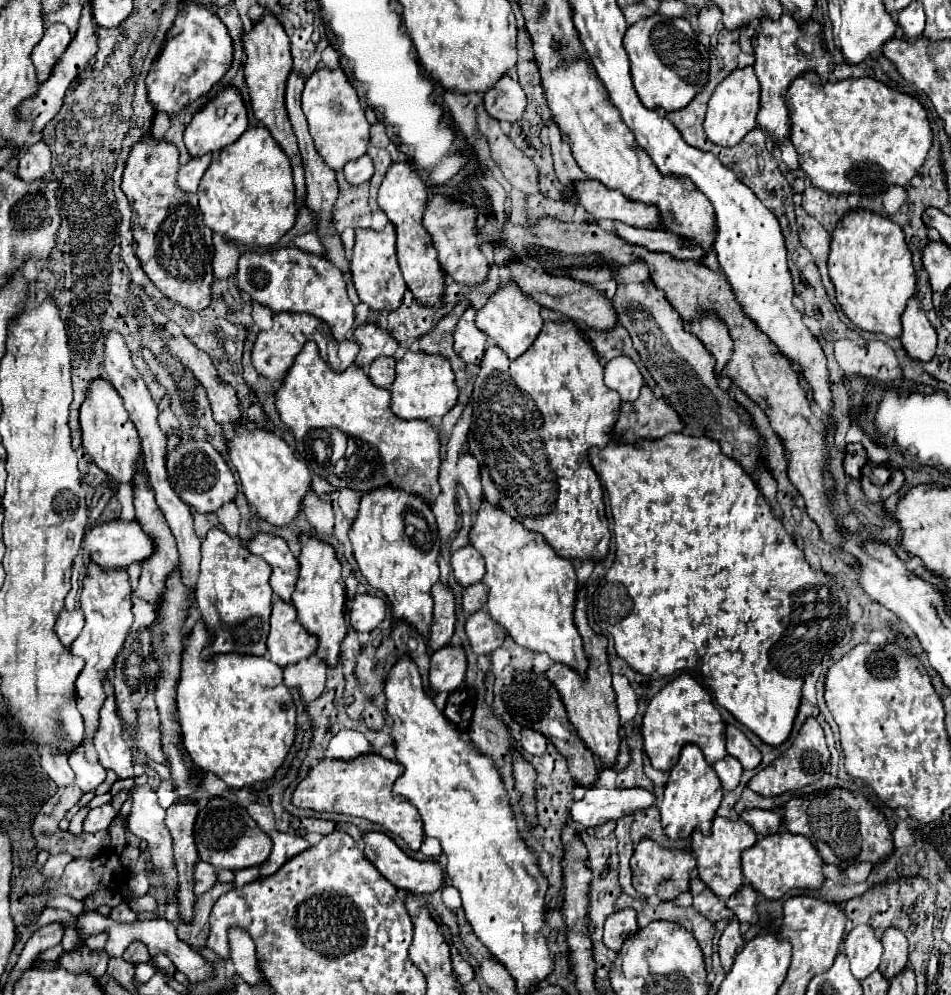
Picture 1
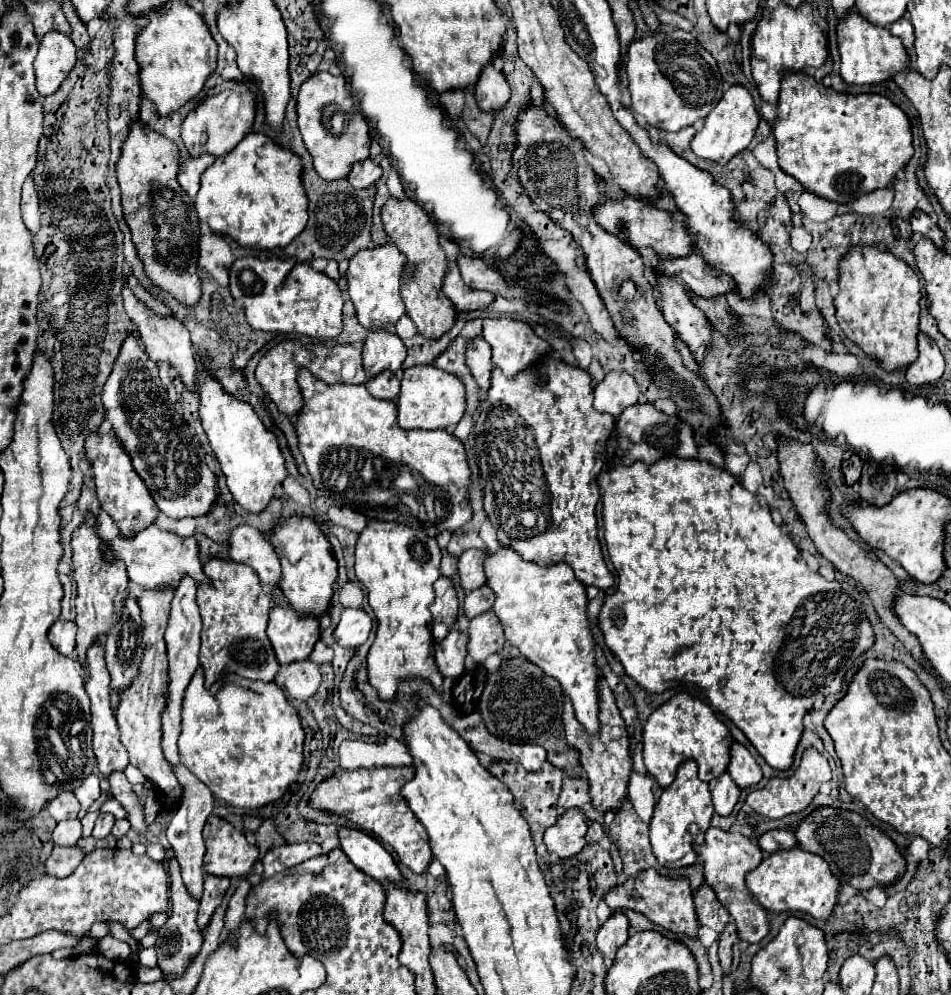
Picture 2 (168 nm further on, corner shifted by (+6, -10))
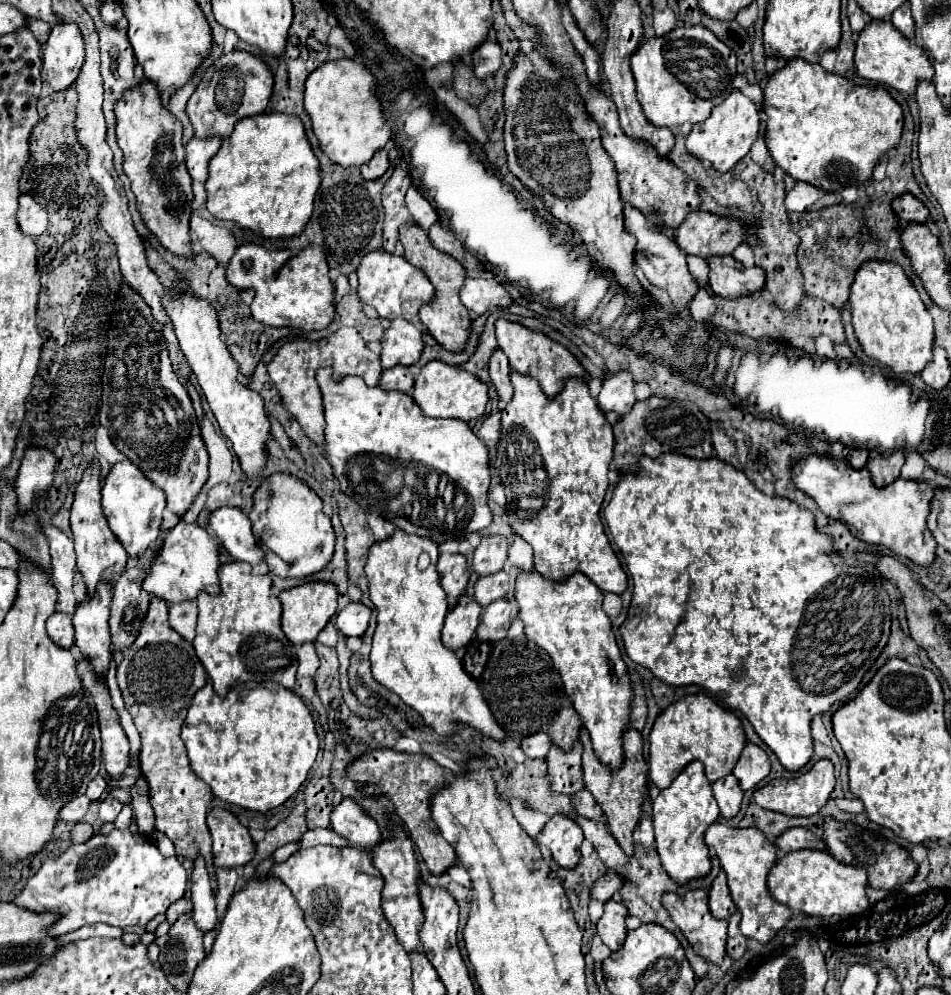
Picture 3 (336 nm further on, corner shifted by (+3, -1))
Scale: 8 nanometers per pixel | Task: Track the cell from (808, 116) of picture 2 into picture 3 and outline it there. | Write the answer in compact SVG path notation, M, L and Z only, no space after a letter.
M790 59L784 69L774 71L766 79L762 111L766 113L766 147L774 163L796 181L806 181L826 193L862 185L870 179L876 161L898 145L904 123L902 107L884 87L854 85L846 77L828 73L818 63L804 59Z

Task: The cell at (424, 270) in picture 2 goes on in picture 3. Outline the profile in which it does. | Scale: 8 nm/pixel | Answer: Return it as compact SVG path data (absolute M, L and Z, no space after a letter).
M402 225L400 227L400 243L404 245L404 257L408 263L412 263L414 267L418 267L420 271L424 271L424 275L432 281L432 285L436 287L436 297L430 305L420 307L420 321L424 323L424 327L428 329L428 333L448 351L458 353L464 351L466 341L470 337L470 329L472 329L472 317L466 311L466 307L460 303L460 287L464 285L466 279L466 271L464 267L452 259L450 255L438 251L430 239L428 233L416 225Z

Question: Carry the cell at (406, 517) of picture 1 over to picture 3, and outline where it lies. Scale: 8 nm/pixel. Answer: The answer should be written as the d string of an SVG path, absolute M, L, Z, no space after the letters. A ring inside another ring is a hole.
M396 529L390 539L372 545L366 577L370 601L378 613L378 627L370 653L374 679L402 697L408 707L416 709L422 721L438 735L452 737L458 733L456 725L468 725L502 743L506 735L496 719L492 719L492 711L484 701L476 679L464 669L462 659L456 657L452 649L444 647L440 639L448 603L446 593L440 587L436 563L438 545L430 539L408 535L402 529ZM422 553L430 555L430 567L426 571L418 569L418 557Z

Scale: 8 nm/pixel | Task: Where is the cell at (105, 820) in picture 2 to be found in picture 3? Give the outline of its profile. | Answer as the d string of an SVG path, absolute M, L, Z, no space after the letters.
M106 797L100 803L100 819L104 823L112 823L118 817L120 811L122 811L122 803L118 799L114 799L114 797Z

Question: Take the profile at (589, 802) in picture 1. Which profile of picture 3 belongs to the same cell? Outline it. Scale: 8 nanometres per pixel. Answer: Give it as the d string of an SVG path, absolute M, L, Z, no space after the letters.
M554 815L538 835L538 845L552 851L552 859L564 867L572 869L580 861L580 845L584 841L580 825L564 815Z

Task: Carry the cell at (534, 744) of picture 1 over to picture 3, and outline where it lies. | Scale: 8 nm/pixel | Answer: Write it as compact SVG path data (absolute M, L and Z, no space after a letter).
M534 733L534 735L528 735L524 741L522 741L522 751L528 755L528 757L538 757L538 759L544 759L548 755L548 749L550 749L550 739L548 735L544 733Z

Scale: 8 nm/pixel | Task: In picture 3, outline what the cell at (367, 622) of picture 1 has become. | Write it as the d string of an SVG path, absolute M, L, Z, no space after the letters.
M352 601L336 615L336 627L346 637L362 637L366 627L368 627L370 613L372 611L364 603L354 603Z

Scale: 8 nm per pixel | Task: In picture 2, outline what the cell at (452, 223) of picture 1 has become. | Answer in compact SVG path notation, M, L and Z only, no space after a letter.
M457 260L449 262L449 268L447 268L447 274L445 274L445 280L443 280L443 292L453 302L457 312L485 308L495 298L491 292L471 290L471 288L465 286L465 282L461 280L459 268L457 268Z

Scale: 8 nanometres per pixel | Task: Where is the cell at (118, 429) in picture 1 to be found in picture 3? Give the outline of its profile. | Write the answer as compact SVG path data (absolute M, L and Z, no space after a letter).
M122 461L112 467L110 475L104 481L102 507L112 533L120 539L126 553L130 557L138 557L150 547L152 541L156 541L162 523L162 509L166 507L166 503L164 491L160 491L160 487L146 479L136 465L132 465L130 461Z

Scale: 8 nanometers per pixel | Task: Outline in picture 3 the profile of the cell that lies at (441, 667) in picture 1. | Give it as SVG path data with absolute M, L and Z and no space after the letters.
M462 595L454 609L446 615L446 623L442 627L442 641L452 651L468 645L476 633L478 617L482 607L468 595Z

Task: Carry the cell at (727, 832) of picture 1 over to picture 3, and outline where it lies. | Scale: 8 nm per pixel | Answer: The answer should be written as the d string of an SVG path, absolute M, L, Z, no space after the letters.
M714 823L706 831L706 845L712 847L720 859L722 869L728 875L728 887L732 899L742 913L740 931L748 939L756 939L758 943L770 943L790 921L792 911L786 905L780 905L768 891L766 879L770 867L778 861L778 847L768 841L762 831L756 829L732 829L724 823Z

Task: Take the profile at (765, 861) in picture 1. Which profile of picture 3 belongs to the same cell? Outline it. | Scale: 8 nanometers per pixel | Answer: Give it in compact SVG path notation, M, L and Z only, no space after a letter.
M800 849L784 855L772 867L768 875L768 887L778 903L790 907L792 911L800 911L812 917L822 917L822 919L830 919L834 915L850 917L850 915L864 915L870 909L866 895L868 887L866 871L860 867L838 863L826 851Z

